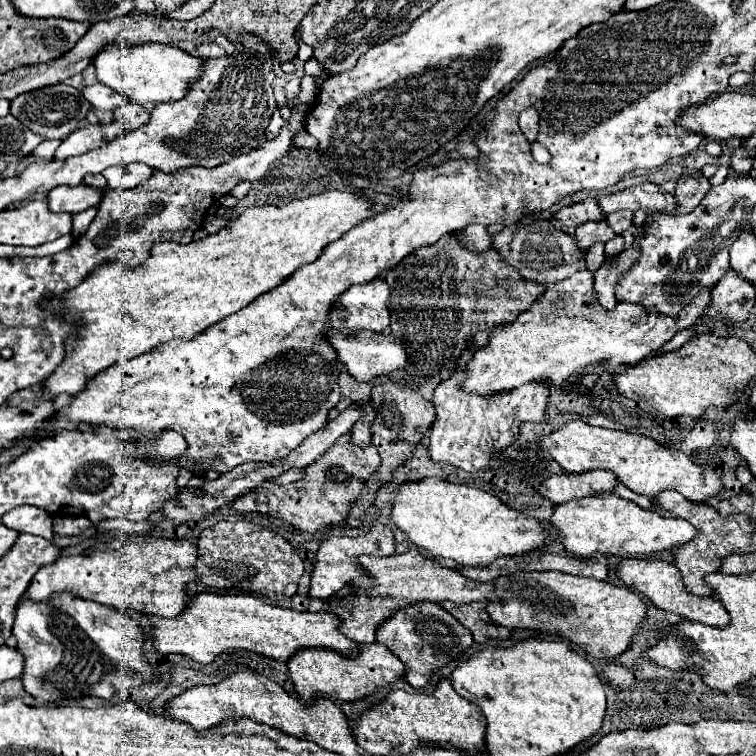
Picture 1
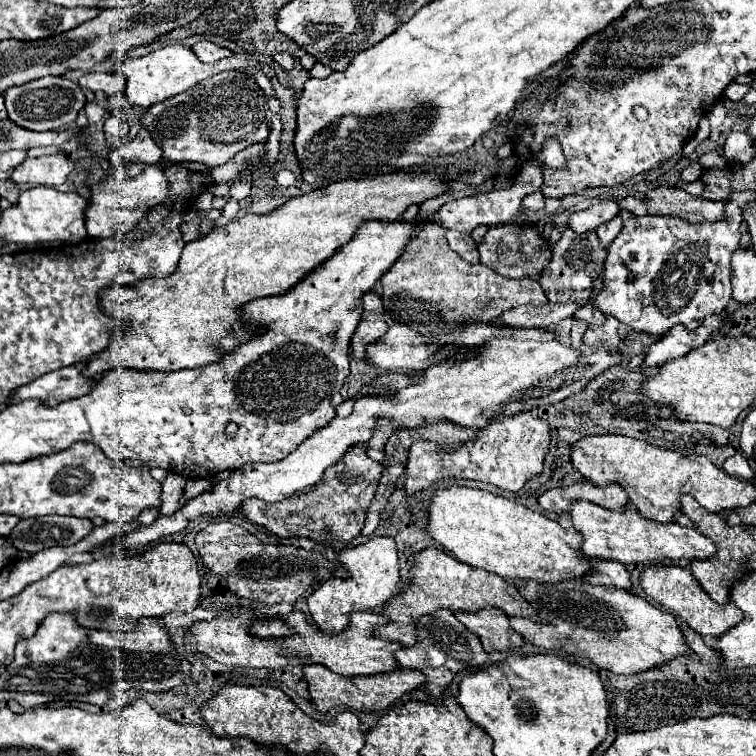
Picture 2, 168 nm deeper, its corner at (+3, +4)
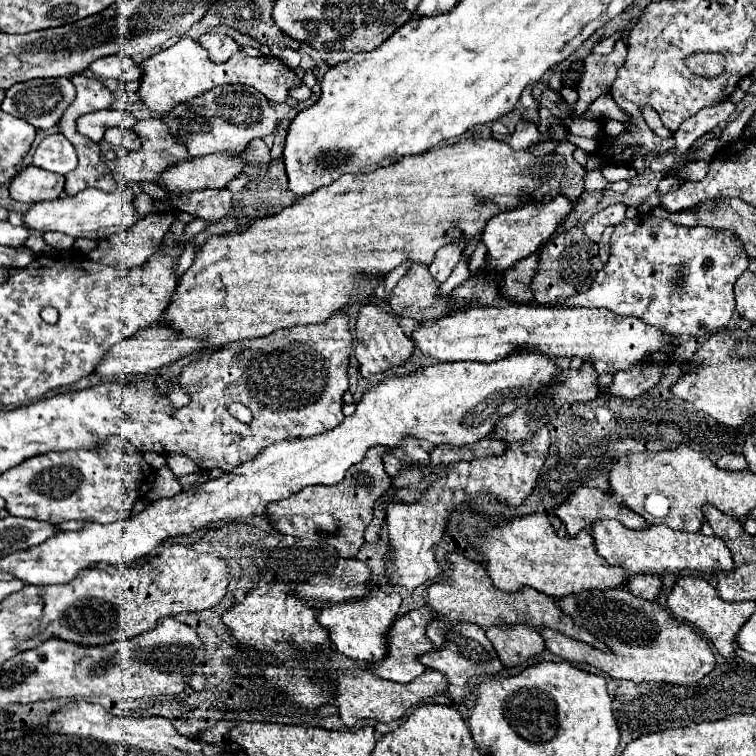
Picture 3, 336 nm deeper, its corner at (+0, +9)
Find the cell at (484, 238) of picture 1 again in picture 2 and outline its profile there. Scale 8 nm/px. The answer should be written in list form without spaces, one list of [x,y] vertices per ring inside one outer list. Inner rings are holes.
[[[450,229],[446,233],[446,239],[448,239],[448,245],[468,263],[478,263],[478,245],[476,241],[472,239],[472,233],[462,233],[462,231],[456,231],[456,229]]]

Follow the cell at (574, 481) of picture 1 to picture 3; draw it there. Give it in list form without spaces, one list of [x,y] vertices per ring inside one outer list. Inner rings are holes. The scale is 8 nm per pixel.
[[[579,488],[563,506],[555,508],[555,514],[567,528],[569,536],[575,536],[579,530],[591,528],[595,520],[617,520],[631,530],[643,530],[647,522],[625,506],[619,506],[611,500],[611,494],[601,492],[597,488]]]

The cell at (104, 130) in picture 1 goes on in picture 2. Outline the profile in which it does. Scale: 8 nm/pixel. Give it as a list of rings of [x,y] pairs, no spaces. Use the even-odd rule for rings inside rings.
[[[56,151],[36,159],[26,159],[14,169],[12,179],[16,183],[36,183],[36,185],[62,185],[68,173],[74,169],[74,161],[68,151]]]

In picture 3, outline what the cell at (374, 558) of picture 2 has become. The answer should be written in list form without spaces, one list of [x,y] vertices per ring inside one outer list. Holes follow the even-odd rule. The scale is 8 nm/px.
[[[379,588],[373,590],[373,594],[359,602],[345,602],[345,604],[323,604],[319,610],[319,624],[327,628],[331,642],[335,648],[345,654],[351,660],[361,662],[379,662],[387,656],[387,634],[399,616],[401,598],[399,594],[385,594]]]

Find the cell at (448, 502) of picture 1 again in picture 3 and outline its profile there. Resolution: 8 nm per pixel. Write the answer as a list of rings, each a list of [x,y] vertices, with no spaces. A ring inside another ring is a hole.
[[[463,512],[461,532],[473,546],[481,550],[489,578],[495,582],[495,588],[503,592],[535,588],[547,596],[563,598],[583,590],[605,592],[611,588],[625,588],[629,580],[629,574],[621,566],[611,566],[597,554],[589,530],[581,530],[573,538],[561,538],[555,534],[545,514],[531,514],[499,522]]]

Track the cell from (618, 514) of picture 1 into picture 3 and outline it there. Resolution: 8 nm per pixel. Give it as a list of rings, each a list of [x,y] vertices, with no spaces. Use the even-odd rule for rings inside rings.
[[[599,520],[593,526],[593,538],[597,552],[613,564],[625,566],[629,574],[679,574],[683,570],[697,570],[705,574],[731,572],[733,558],[729,548],[717,536],[677,532],[667,526],[647,526],[643,530],[627,530],[621,522]]]

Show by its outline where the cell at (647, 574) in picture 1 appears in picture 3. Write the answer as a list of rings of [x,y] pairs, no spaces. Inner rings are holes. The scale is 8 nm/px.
[[[681,578],[675,586],[673,586],[673,592],[669,594],[667,598],[667,604],[671,608],[671,612],[675,616],[679,616],[681,620],[697,626],[711,642],[713,646],[719,650],[721,656],[725,658],[735,658],[737,654],[737,634],[741,630],[741,626],[747,622],[747,618],[753,614],[755,610],[755,602],[753,600],[747,600],[747,602],[737,602],[737,604],[731,604],[731,602],[725,602],[717,590],[703,578]]]

